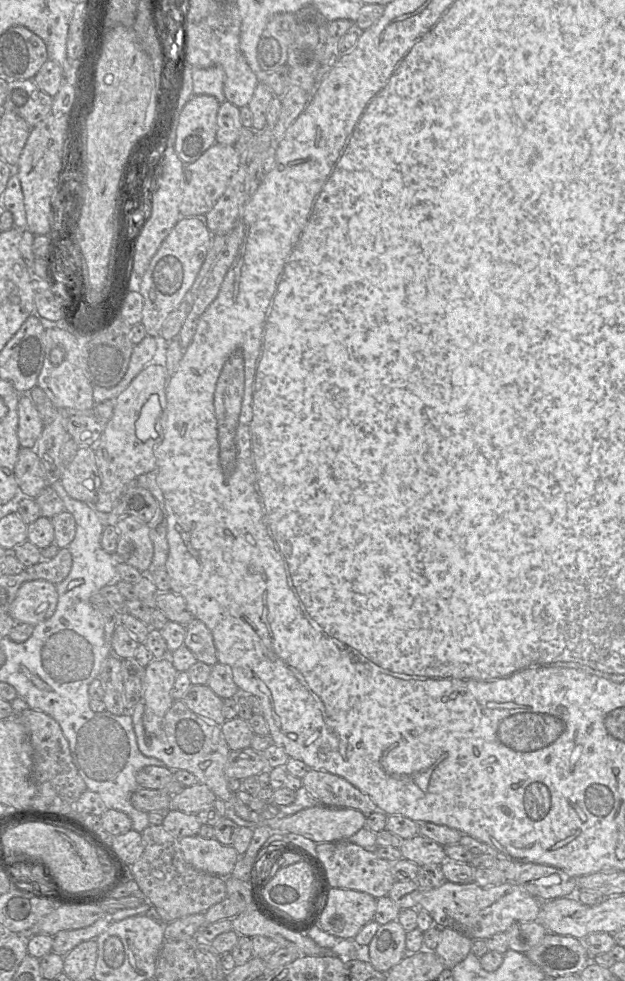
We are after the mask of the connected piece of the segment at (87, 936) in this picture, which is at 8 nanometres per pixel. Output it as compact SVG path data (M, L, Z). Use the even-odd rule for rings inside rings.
M107 914L88 927L59 931L53 936L52 952L65 956L80 943L98 937L112 923L111 914Z

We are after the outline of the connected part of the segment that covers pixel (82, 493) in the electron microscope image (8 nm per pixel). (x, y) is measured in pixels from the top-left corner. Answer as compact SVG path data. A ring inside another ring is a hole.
M79 447L60 478L69 497L94 505L101 486L93 447Z

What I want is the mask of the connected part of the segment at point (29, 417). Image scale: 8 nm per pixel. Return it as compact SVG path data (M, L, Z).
M28 394L18 401L18 440L22 448L34 449L44 429L44 422Z

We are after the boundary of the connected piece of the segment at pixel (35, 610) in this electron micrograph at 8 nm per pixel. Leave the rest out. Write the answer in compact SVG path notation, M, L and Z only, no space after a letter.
M40 579L25 582L11 604L11 616L16 623L36 626L53 615L58 597L56 585L49 581Z

